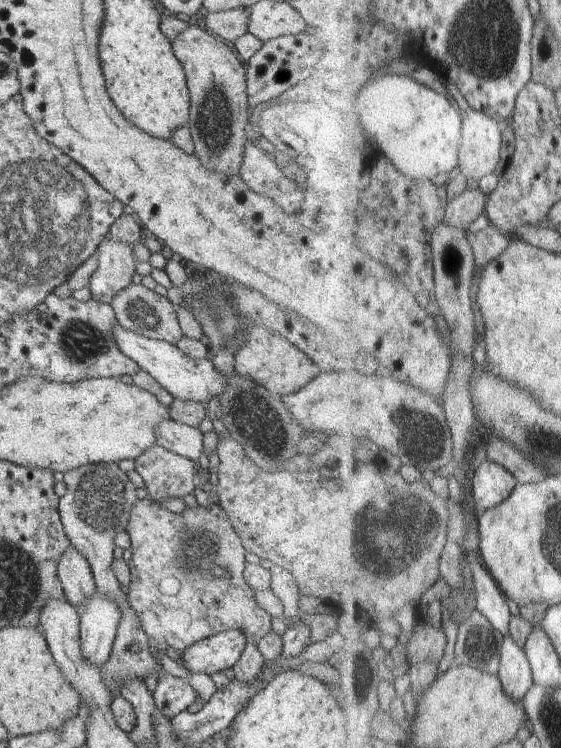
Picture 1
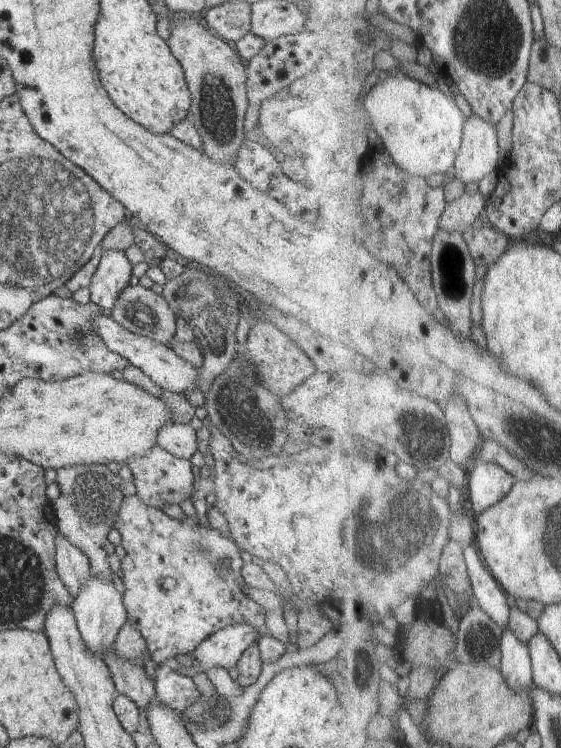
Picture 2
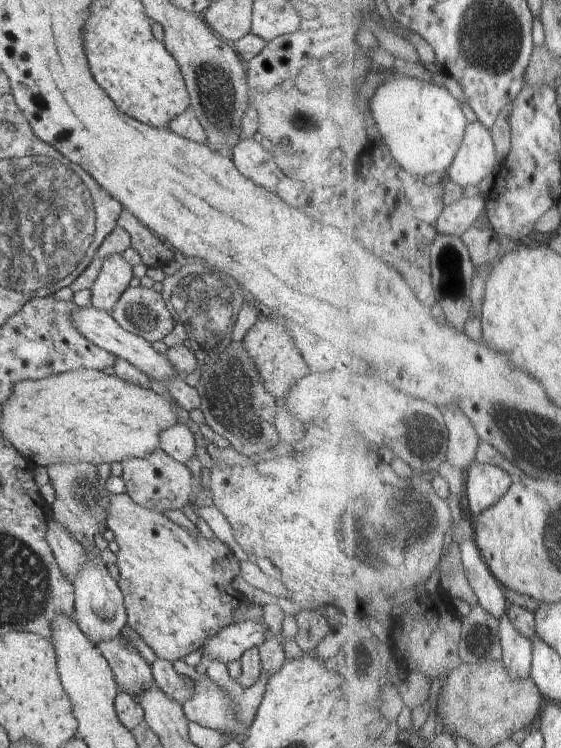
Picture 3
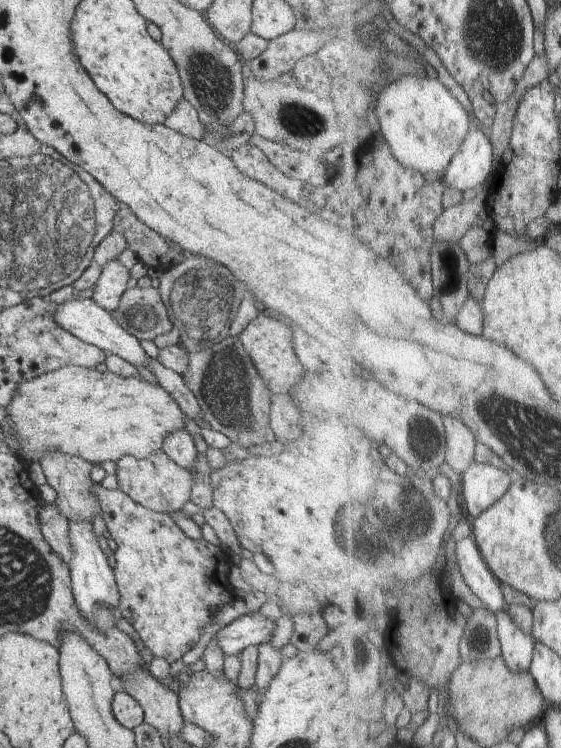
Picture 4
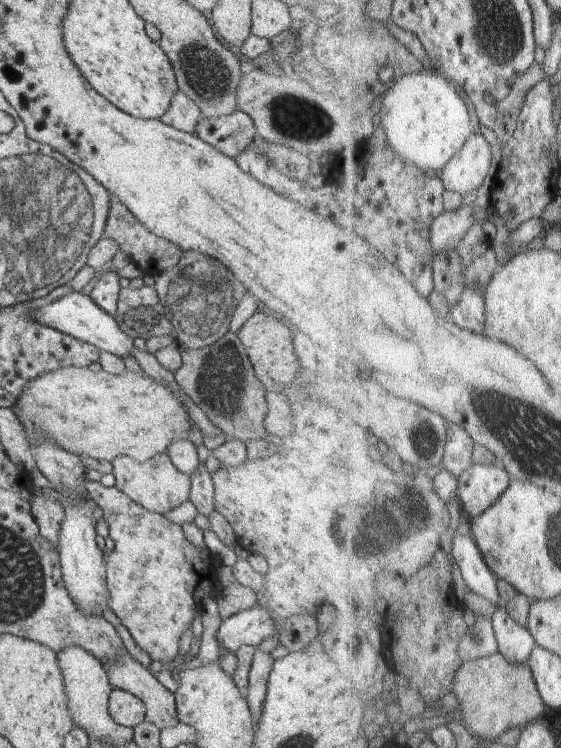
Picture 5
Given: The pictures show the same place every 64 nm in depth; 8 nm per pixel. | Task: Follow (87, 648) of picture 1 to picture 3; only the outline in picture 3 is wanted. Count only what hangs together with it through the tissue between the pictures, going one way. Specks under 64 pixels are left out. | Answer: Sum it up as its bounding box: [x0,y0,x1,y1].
[72,546,126,647]

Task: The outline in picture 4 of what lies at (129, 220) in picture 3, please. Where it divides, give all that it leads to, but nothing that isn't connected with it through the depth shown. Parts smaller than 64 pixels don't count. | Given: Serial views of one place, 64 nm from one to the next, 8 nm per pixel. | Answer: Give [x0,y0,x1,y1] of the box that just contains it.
[112,203,184,271]

